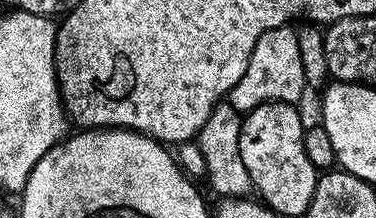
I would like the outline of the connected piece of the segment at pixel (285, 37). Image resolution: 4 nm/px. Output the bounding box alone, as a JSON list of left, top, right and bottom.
[196,25,308,197]

